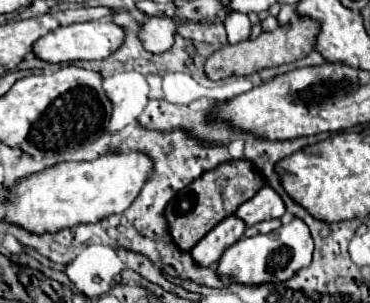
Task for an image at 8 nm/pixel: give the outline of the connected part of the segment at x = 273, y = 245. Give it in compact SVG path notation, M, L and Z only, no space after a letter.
M295 217L289 223L283 223L277 231L271 231L267 235L243 237L235 241L235 245L231 245L219 259L217 273L227 281L235 281L241 285L283 283L291 279L301 267L307 267L311 263L311 253L313 253L311 233L307 225Z

